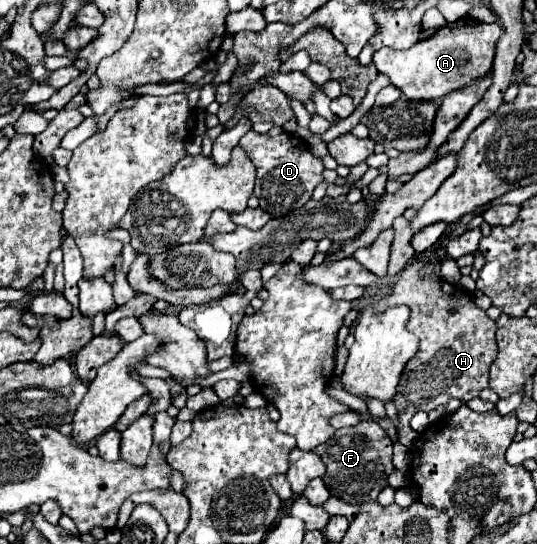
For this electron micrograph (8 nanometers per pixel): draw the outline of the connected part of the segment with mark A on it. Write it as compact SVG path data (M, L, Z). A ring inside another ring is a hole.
M466 21L462 25L446 25L406 51L394 51L390 47L378 49L374 53L374 65L378 73L386 75L408 99L438 103L446 93L462 89L490 73L500 35L502 27L498 23L486 25L480 21Z

